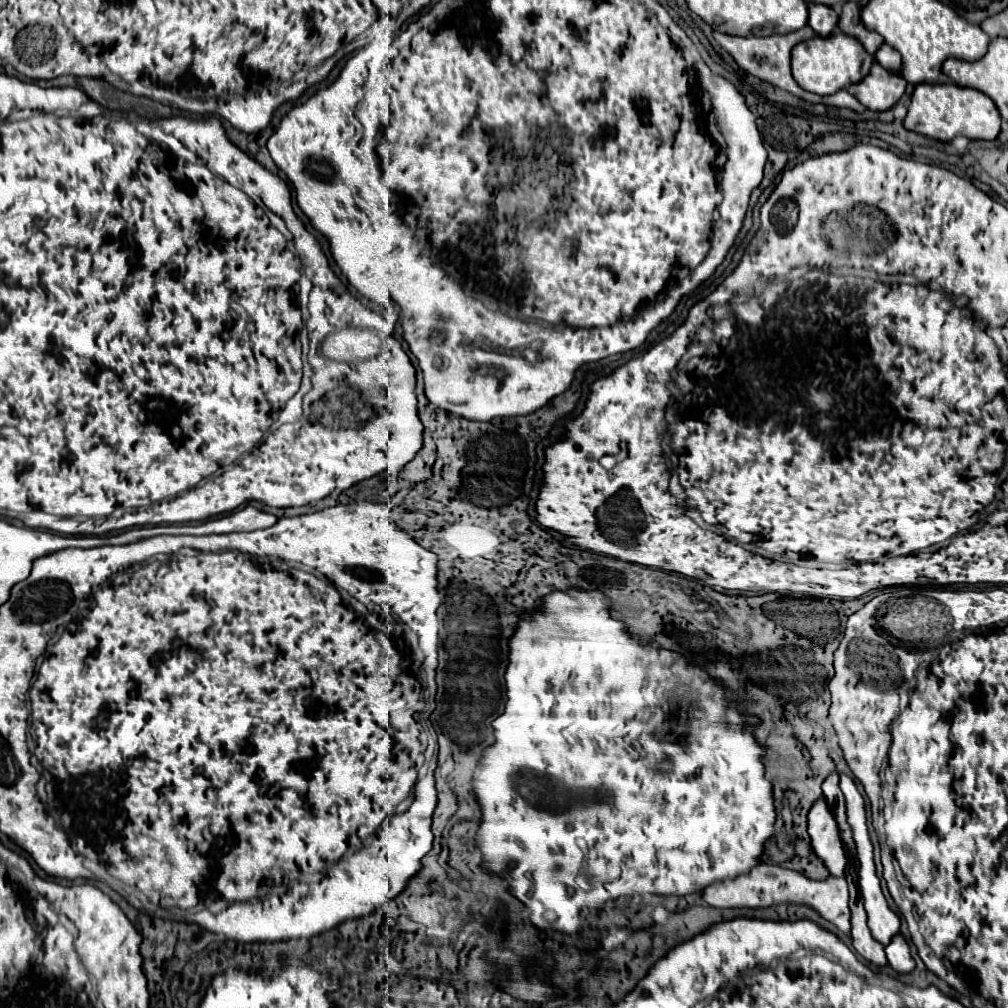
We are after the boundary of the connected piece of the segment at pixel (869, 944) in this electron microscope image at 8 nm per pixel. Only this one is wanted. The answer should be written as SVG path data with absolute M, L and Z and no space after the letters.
M857 902L849 904L851 908L851 938L853 938L853 948L869 962L873 962L875 966L885 966L887 958L885 958L885 950L883 944L877 942L867 926L867 914L865 908L859 906Z

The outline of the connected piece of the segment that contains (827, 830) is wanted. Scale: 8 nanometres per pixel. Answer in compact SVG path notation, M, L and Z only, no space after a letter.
M819 798L813 804L813 808L809 810L809 836L811 836L813 852L827 866L829 874L835 878L845 876L847 854L843 848L843 840L841 840L837 822L835 822L825 798Z

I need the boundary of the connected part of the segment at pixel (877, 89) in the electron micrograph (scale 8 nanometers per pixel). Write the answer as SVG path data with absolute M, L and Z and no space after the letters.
M873 64L871 72L857 84L851 84L847 92L855 96L865 108L873 112L885 112L897 104L903 96L907 82L901 74L887 72L879 64Z

